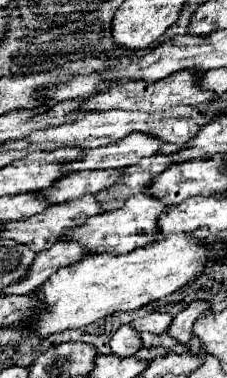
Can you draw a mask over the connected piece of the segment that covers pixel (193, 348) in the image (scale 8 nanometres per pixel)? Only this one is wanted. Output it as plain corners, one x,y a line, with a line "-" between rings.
202,301
190,303
184,311
180,311
174,317
174,321
170,323
170,327
166,331
176,341
182,341
182,345
186,345
186,353
190,353
190,355
200,355
202,353
202,345
200,345
198,337
194,337
194,333
192,333
192,323
206,309
208,309
208,305
202,303

